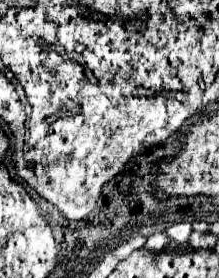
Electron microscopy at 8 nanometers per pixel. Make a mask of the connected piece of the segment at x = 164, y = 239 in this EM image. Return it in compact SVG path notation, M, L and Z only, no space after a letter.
M161 231L161 233L155 233L153 237L149 237L145 247L147 247L147 249L159 249L159 251L161 251L161 249L167 247L167 243L169 243L169 237L167 237L167 233Z

